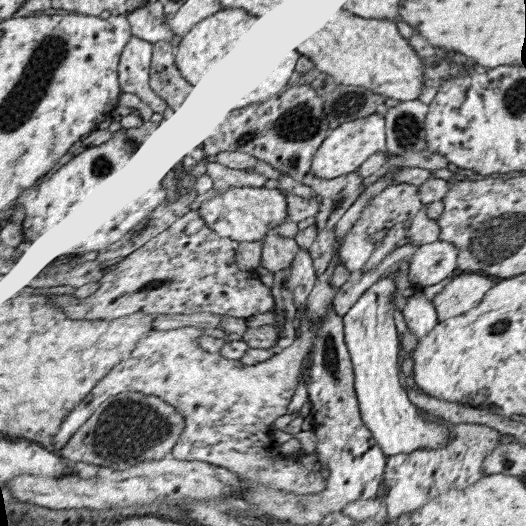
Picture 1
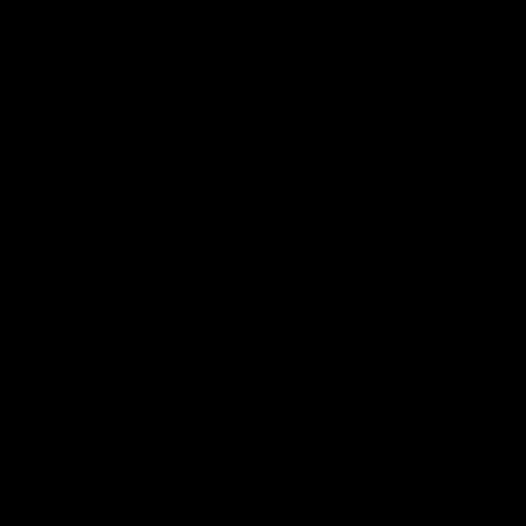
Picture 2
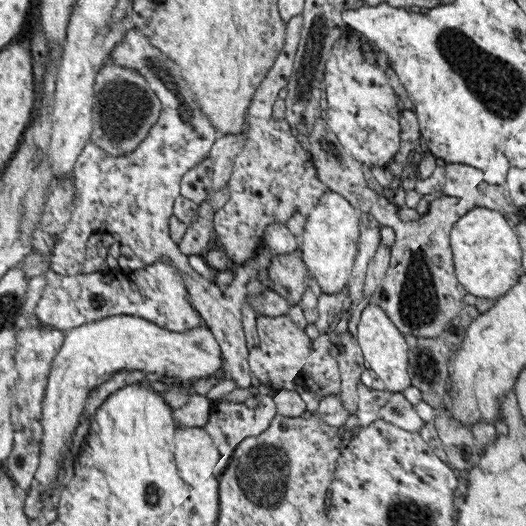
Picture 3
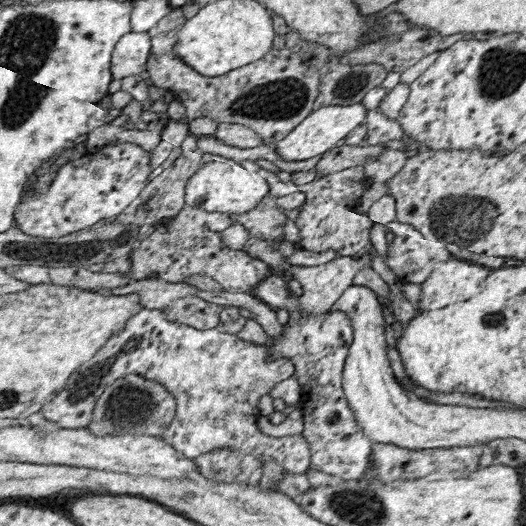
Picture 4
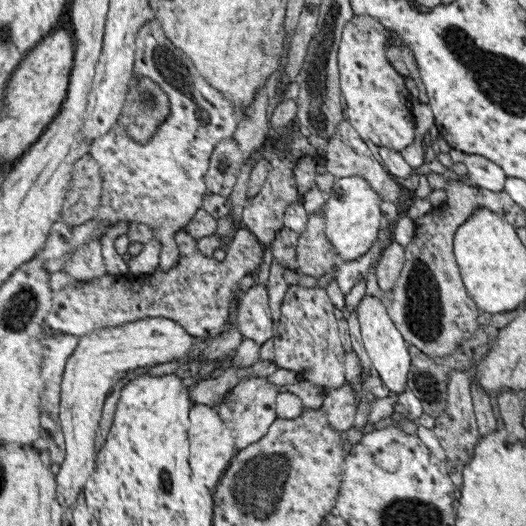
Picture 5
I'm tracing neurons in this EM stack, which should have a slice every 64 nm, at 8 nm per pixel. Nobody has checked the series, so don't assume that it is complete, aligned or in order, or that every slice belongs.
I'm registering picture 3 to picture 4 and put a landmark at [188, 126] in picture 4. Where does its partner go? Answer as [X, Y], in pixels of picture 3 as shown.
[394, 224]

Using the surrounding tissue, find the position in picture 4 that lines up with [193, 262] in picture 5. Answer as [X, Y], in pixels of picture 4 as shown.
[290, 342]

